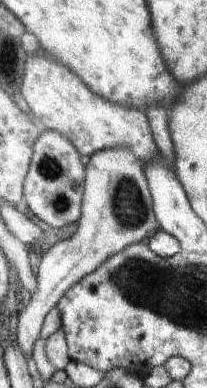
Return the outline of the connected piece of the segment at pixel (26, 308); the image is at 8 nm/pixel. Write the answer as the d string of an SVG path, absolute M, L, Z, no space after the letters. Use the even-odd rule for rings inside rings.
M107 149L90 155L87 164L86 195L83 215L77 231L66 240L42 252L37 269L37 287L31 301L19 308L16 343L23 355L31 357L35 342L42 333L46 315L55 309L67 291L86 275L101 267L109 258L137 242L149 239L161 228L154 214L153 195L146 179L142 160L129 149Z

